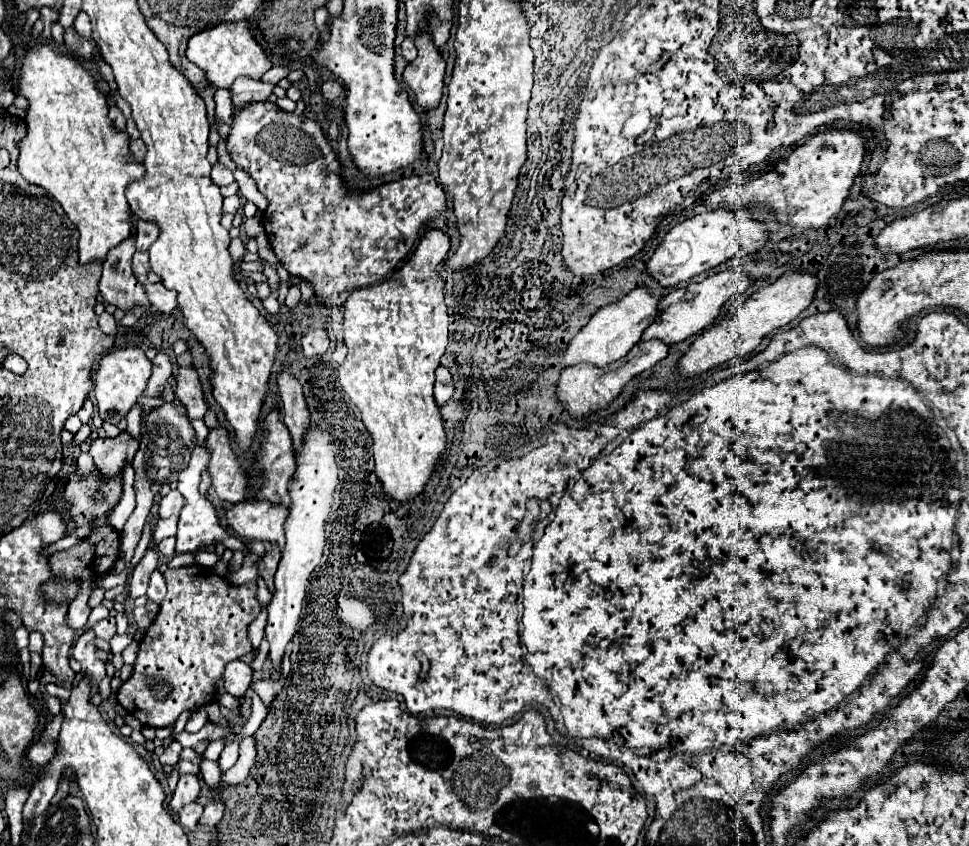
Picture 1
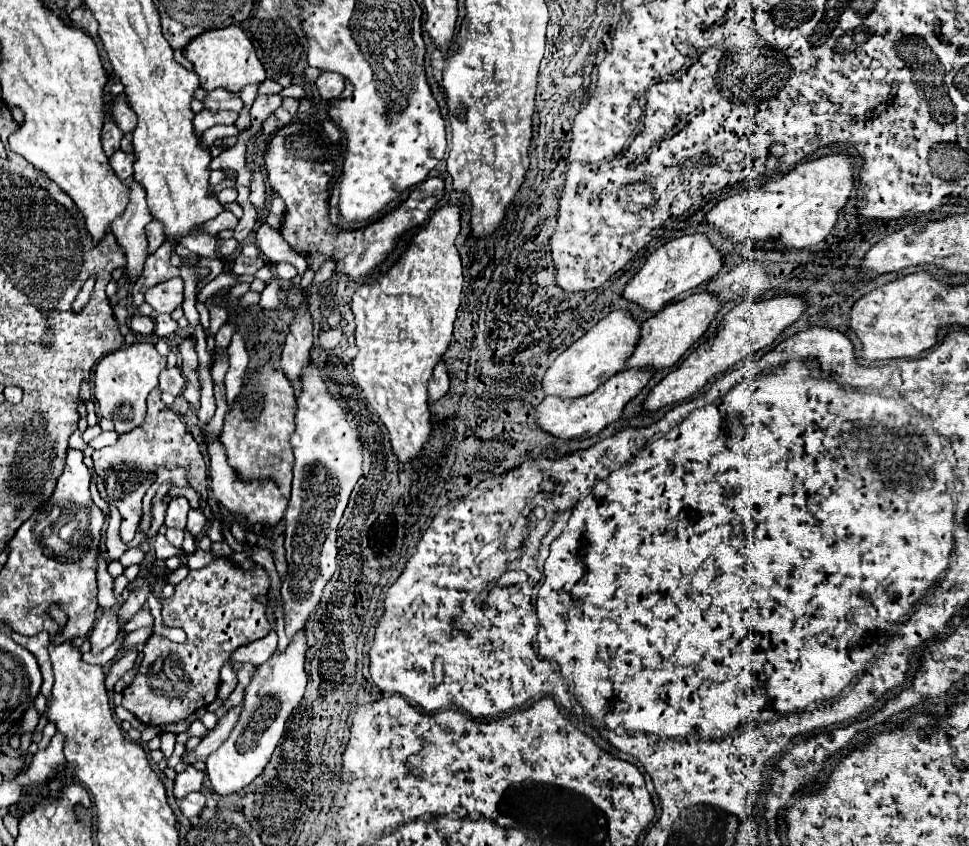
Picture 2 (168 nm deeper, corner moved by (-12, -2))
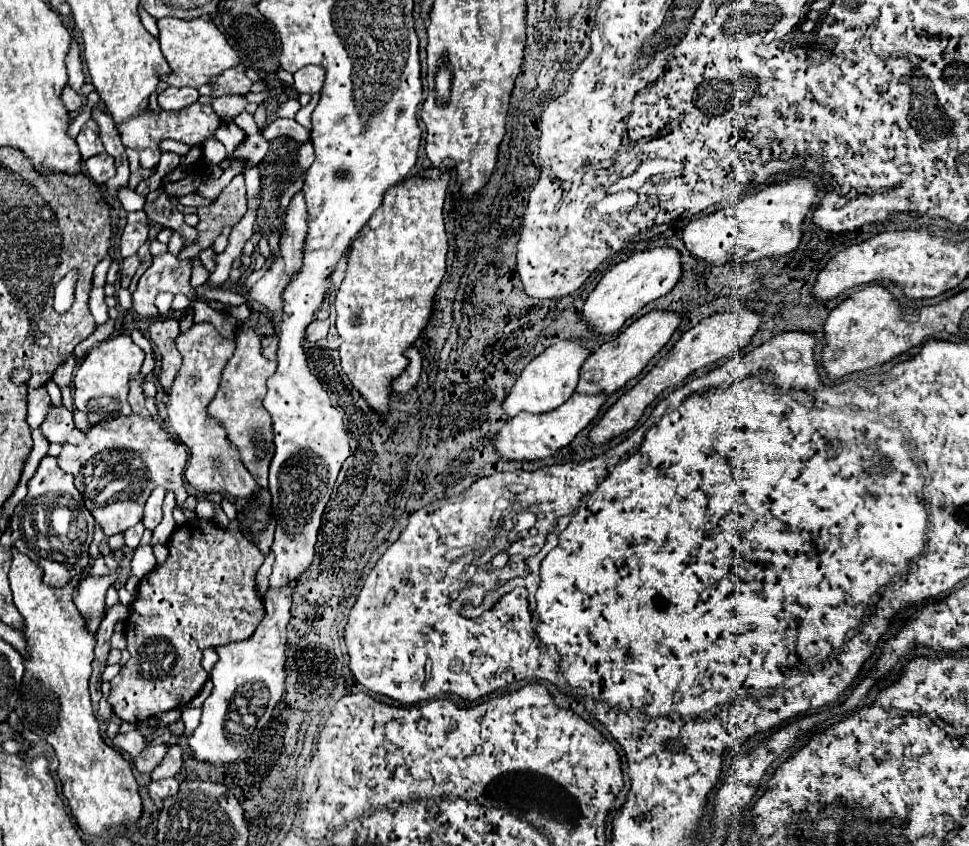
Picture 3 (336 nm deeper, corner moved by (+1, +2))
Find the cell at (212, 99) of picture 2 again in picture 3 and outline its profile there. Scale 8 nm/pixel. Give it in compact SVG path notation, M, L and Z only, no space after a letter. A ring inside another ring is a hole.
M165 88L157 102L163 110L181 110L189 104L193 104L199 98L199 92L195 88Z

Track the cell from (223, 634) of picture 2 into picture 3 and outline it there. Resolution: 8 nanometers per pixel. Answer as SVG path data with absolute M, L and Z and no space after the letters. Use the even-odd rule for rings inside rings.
M193 518L193 522L175 528L167 548L169 558L139 580L137 598L129 606L131 612L125 620L125 638L131 658L111 680L111 694L107 698L113 712L125 722L137 724L159 712L187 706L207 682L207 672L201 666L203 650L249 638L265 616L263 600L255 588L255 574L263 564L263 554L241 534L237 522L229 522L227 528L221 528L213 520Z

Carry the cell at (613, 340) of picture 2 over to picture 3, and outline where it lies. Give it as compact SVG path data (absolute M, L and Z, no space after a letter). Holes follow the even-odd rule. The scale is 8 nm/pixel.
M563 340L563 342L549 346L543 354L539 354L537 358L533 358L525 366L525 370L521 372L521 376L513 384L509 396L501 404L503 414L507 418L513 418L519 412L543 414L543 412L551 412L551 410L559 408L575 392L579 370L581 370L587 356L589 356L589 350L585 350L575 340Z

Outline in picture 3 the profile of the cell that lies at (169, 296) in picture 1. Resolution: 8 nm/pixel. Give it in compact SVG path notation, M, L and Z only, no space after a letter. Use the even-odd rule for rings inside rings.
M171 252L155 256L153 266L145 270L137 290L133 292L133 310L143 318L159 318L159 310L155 306L155 296L159 292L185 294L189 300L197 300L195 290L189 284L191 272L191 262L177 260Z

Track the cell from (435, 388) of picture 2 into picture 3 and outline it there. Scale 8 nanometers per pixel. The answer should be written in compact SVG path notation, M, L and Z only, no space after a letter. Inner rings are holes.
M411 346L409 350L405 350L405 358L409 360L405 372L399 378L395 378L391 384L391 388L395 392L409 392L419 382L419 376L421 376L421 356L419 356L417 348Z

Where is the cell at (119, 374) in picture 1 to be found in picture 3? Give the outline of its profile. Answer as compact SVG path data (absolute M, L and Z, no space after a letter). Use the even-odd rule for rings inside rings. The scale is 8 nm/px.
M127 334L113 336L99 346L91 348L89 354L83 358L79 364L73 384L75 384L75 408L85 412L89 422L101 422L101 420L111 420L117 416L129 416L131 406L127 402L129 394L129 382L139 374L139 368L143 364L143 350L133 344L133 340Z

